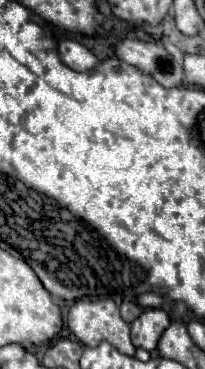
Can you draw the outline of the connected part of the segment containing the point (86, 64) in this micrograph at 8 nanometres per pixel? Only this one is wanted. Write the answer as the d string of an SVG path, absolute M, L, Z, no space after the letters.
M62 40L58 44L58 54L60 54L60 60L76 72L88 72L98 64L98 58L84 44L76 40Z

